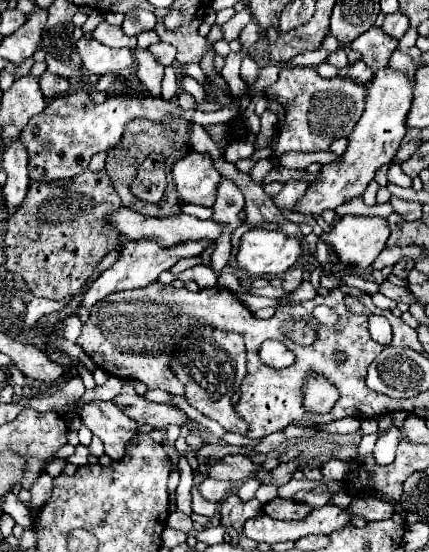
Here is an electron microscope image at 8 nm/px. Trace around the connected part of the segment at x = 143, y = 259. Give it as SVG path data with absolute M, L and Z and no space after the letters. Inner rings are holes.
M130 240L122 246L120 250L120 258L114 262L114 266L110 266L108 270L102 272L102 276L92 282L88 286L88 292L84 294L84 302L82 306L92 308L94 302L102 300L104 296L108 296L114 290L132 290L132 288L144 288L150 282L158 280L160 272L170 270L178 260L182 258L192 258L192 256L200 256L208 246L212 246L210 242L182 242L178 246L170 246L170 248L162 248L156 242L150 240Z

